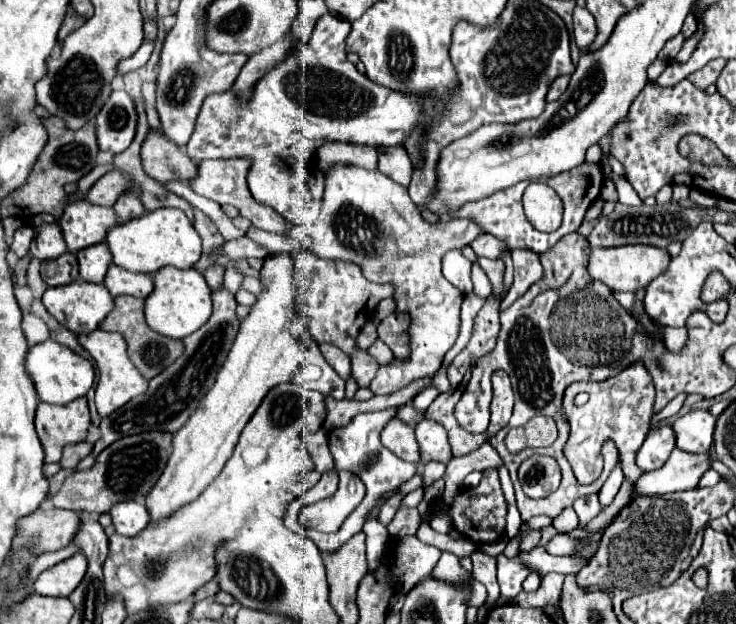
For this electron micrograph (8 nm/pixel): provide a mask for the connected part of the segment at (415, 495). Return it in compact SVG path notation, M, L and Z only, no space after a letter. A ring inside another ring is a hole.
M417 488L417 490L409 492L409 494L401 500L401 508L415 508L421 500L423 500L423 488Z

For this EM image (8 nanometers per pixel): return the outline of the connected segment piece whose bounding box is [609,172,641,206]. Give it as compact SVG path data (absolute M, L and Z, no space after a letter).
M609 174L609 178L613 180L617 192L619 192L619 202L627 204L627 206L639 206L641 204L641 198L637 196L637 192L633 190L633 186L623 178L623 176L617 176L617 174Z

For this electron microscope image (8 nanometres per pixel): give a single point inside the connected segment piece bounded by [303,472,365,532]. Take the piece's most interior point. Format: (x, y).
(326, 516)

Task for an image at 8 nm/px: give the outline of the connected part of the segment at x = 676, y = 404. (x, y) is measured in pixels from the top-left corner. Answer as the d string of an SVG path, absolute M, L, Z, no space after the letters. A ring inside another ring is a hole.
M679 394L677 398L673 398L661 412L657 412L653 418L651 418L651 424L655 424L655 422L661 422L661 420L665 420L665 418L669 418L669 416L673 416L673 414L677 414L679 410L681 410L681 406L683 406L683 400L685 400L685 394Z

